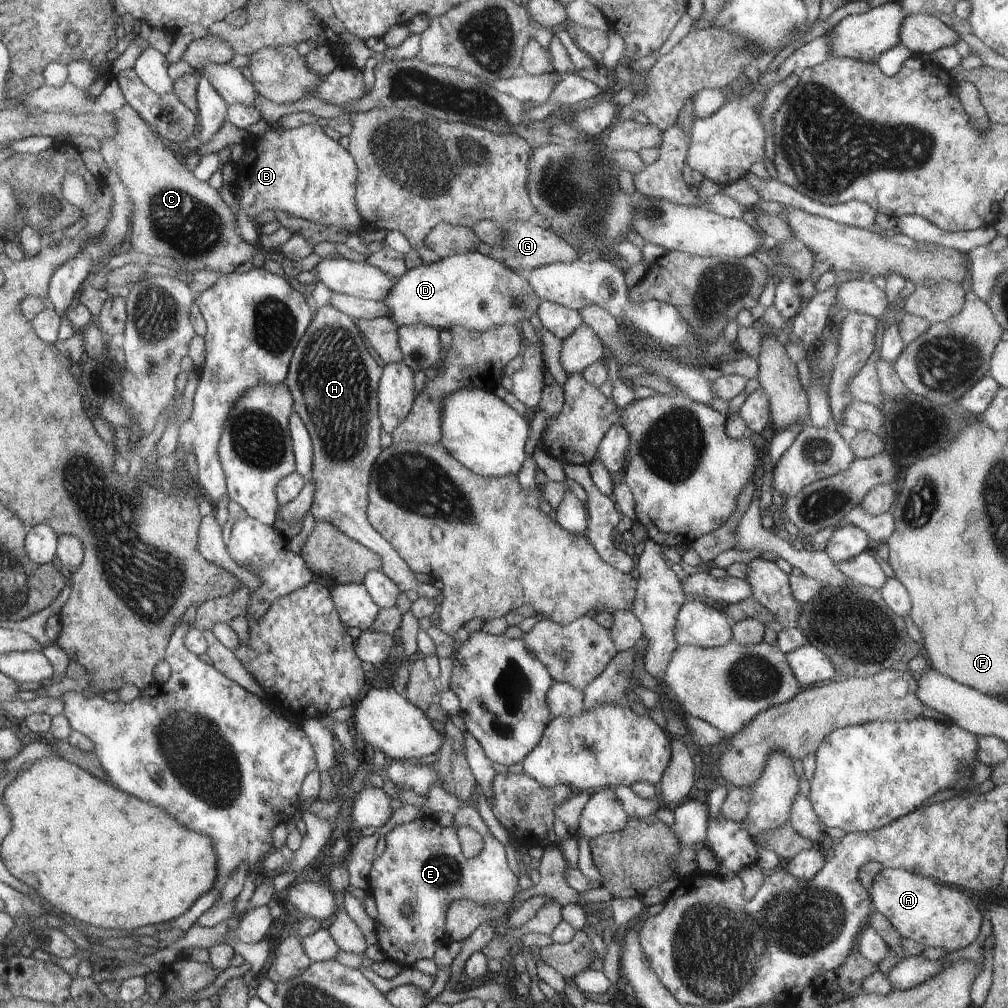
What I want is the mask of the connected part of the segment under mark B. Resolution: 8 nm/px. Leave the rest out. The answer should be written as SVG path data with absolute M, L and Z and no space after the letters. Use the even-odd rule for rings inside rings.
M276 125L270 126L262 136L253 136L244 143L241 158L233 162L236 174L234 195L238 199L249 220L261 232L261 226L256 222L258 214L264 210L284 211L288 214L326 226L336 225L346 228L364 228L363 218L354 202L357 194L356 174L360 169L354 164L354 156L350 156L338 142L328 138L319 125L303 125L295 129L284 129Z

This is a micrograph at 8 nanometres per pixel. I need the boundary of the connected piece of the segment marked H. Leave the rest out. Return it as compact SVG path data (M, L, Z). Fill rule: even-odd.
M330 305L320 307L318 314L310 323L309 330L305 332L294 349L289 378L284 382L292 392L293 407L305 421L313 439L313 470L310 482L313 483L315 491L310 514L316 522L330 523L341 529L346 536L377 552L384 560L381 571L386 573L402 592L414 590L420 597L434 599L440 596L440 593L444 594L444 591L441 592L441 585L439 591L437 583L420 582L406 564L405 559L370 524L367 517L371 472L382 452L380 434L382 434L383 428L380 428L381 420L378 420L379 398L376 398L376 388L378 388L382 373L380 364L368 352L366 342L360 336L354 320Z

